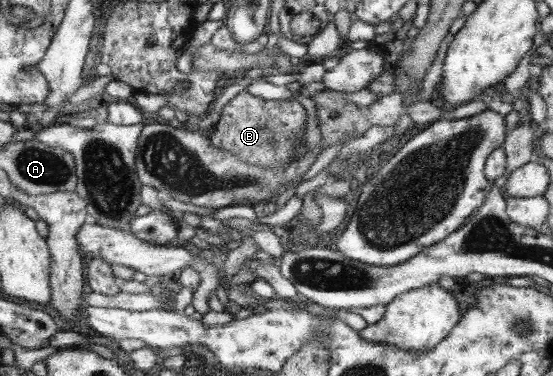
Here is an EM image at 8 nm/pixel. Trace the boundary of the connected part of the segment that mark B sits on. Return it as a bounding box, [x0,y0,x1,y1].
[212,88,307,168]

